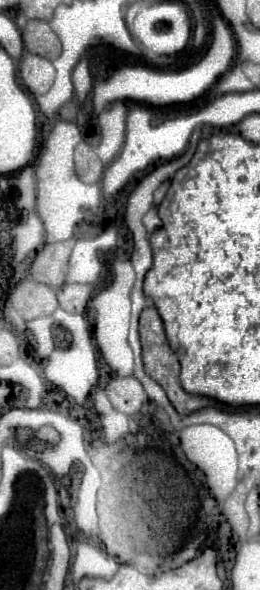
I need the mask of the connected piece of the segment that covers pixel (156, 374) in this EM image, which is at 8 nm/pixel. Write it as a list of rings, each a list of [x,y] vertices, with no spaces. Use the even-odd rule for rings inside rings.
[[[146,307],[142,311],[142,315],[140,315],[140,341],[142,341],[142,357],[144,357],[146,373],[166,391],[170,403],[174,405],[174,409],[180,415],[188,415],[188,413],[192,413],[196,409],[202,409],[202,407],[208,407],[208,405],[220,405],[216,399],[200,397],[200,395],[190,395],[190,393],[186,393],[180,387],[180,381],[178,381],[178,359],[176,359],[174,351],[170,349],[170,345],[166,341],[162,319],[160,319],[160,315],[158,315],[158,311],[154,307]]]

